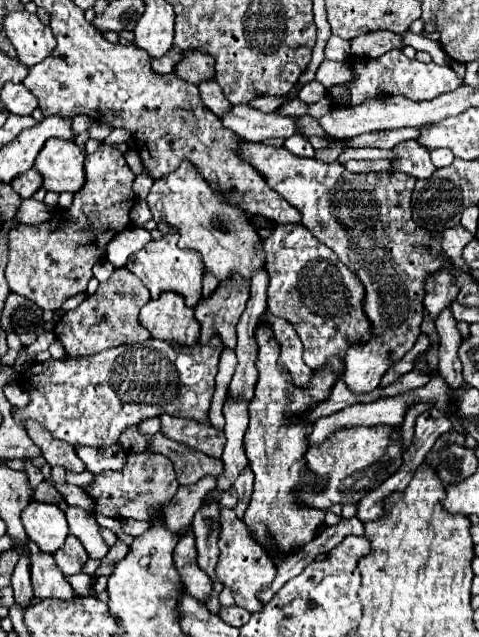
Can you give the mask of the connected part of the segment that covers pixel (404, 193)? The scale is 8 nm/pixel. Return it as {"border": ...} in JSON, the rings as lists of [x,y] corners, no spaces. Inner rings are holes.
{"border":[[[245,142],[241,146],[241,156],[253,166],[257,166],[257,170],[271,184],[271,188],[281,192],[281,196],[285,196],[285,200],[289,200],[289,204],[293,204],[301,212],[303,224],[313,232],[313,236],[317,236],[323,244],[337,252],[339,260],[351,272],[357,272],[357,276],[365,284],[365,312],[369,312],[369,320],[373,320],[373,326],[377,328],[377,340],[371,340],[369,344],[357,344],[349,350],[349,356],[345,358],[343,382],[355,394],[367,394],[375,390],[381,382],[381,376],[391,366],[389,360],[401,360],[413,348],[421,334],[419,324],[423,314],[421,300],[425,296],[425,276],[429,276],[429,272],[439,270],[437,254],[443,252],[439,242],[431,240],[427,236],[427,230],[411,220],[411,192],[415,180],[401,172],[353,174],[337,162],[327,164],[317,158],[299,158],[285,148],[265,146],[261,142]],[[415,244],[433,248],[433,256],[429,256],[429,252],[415,252]]]}

